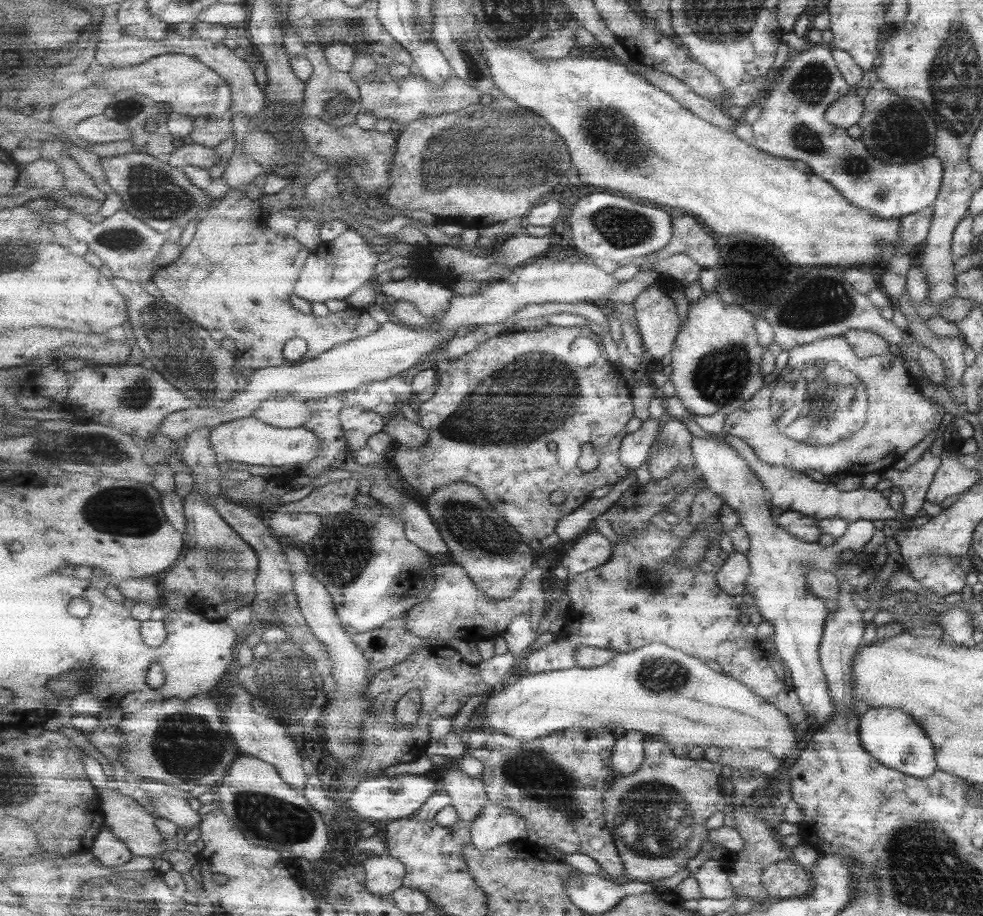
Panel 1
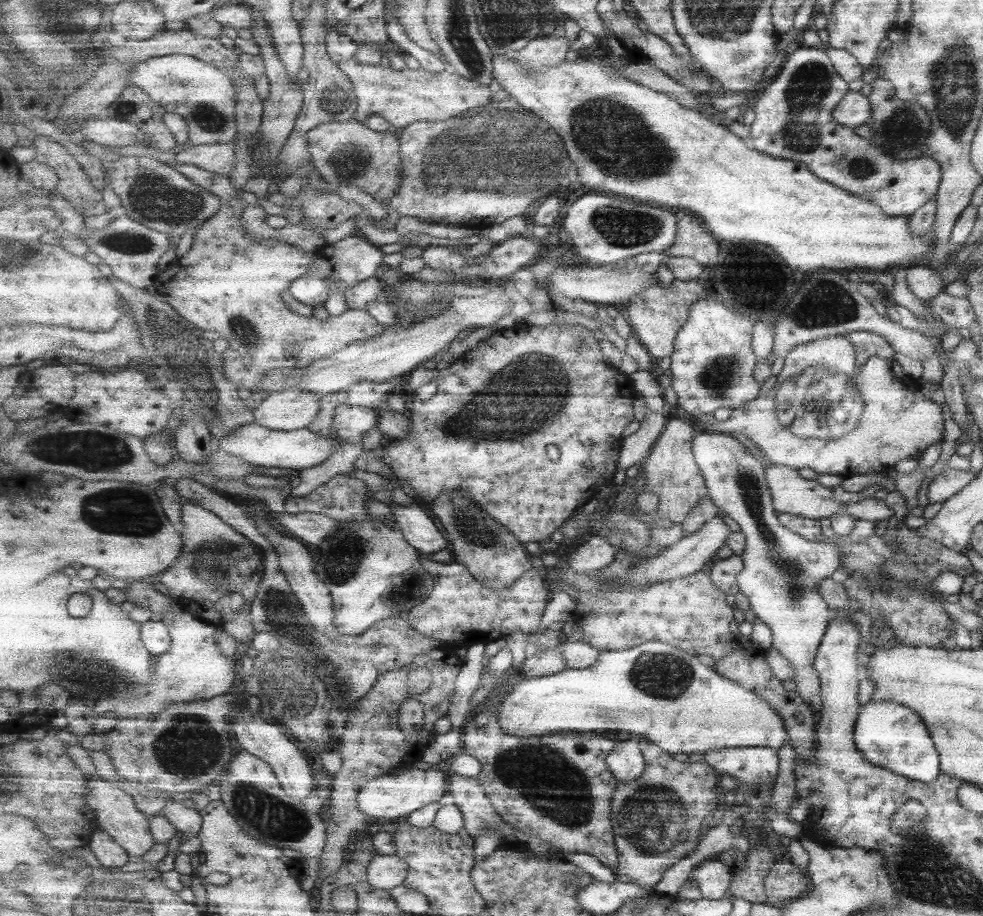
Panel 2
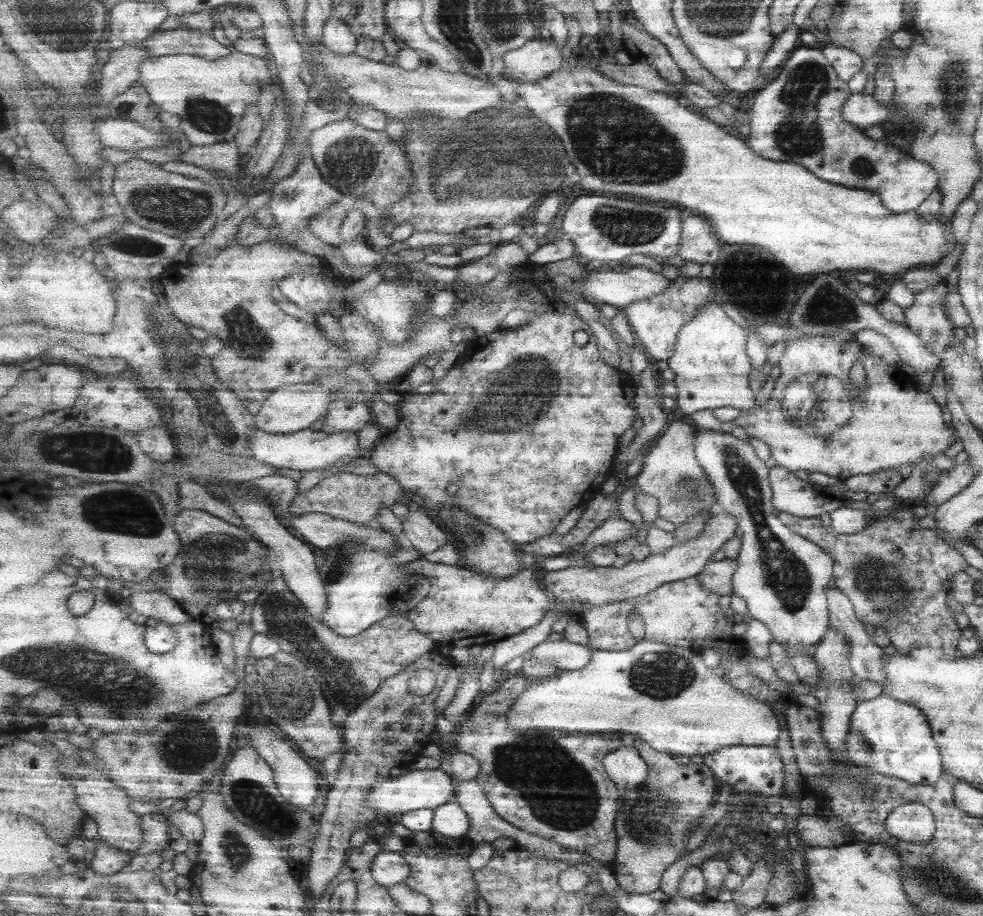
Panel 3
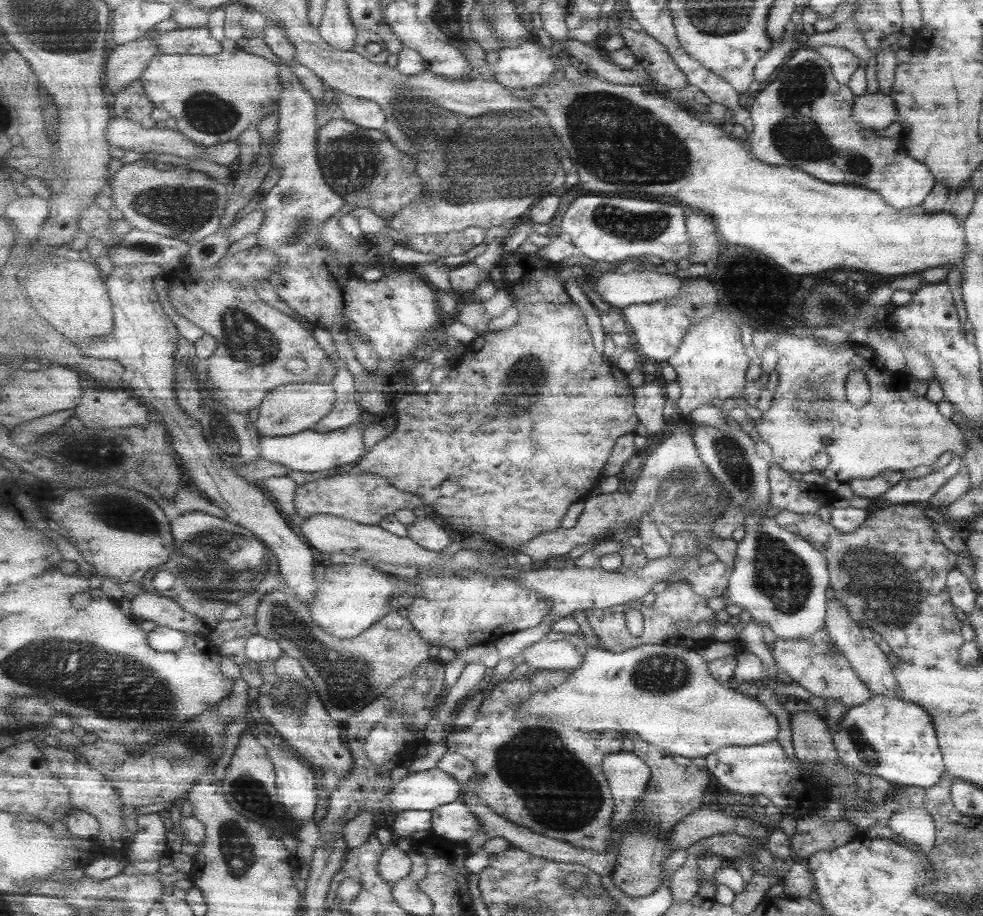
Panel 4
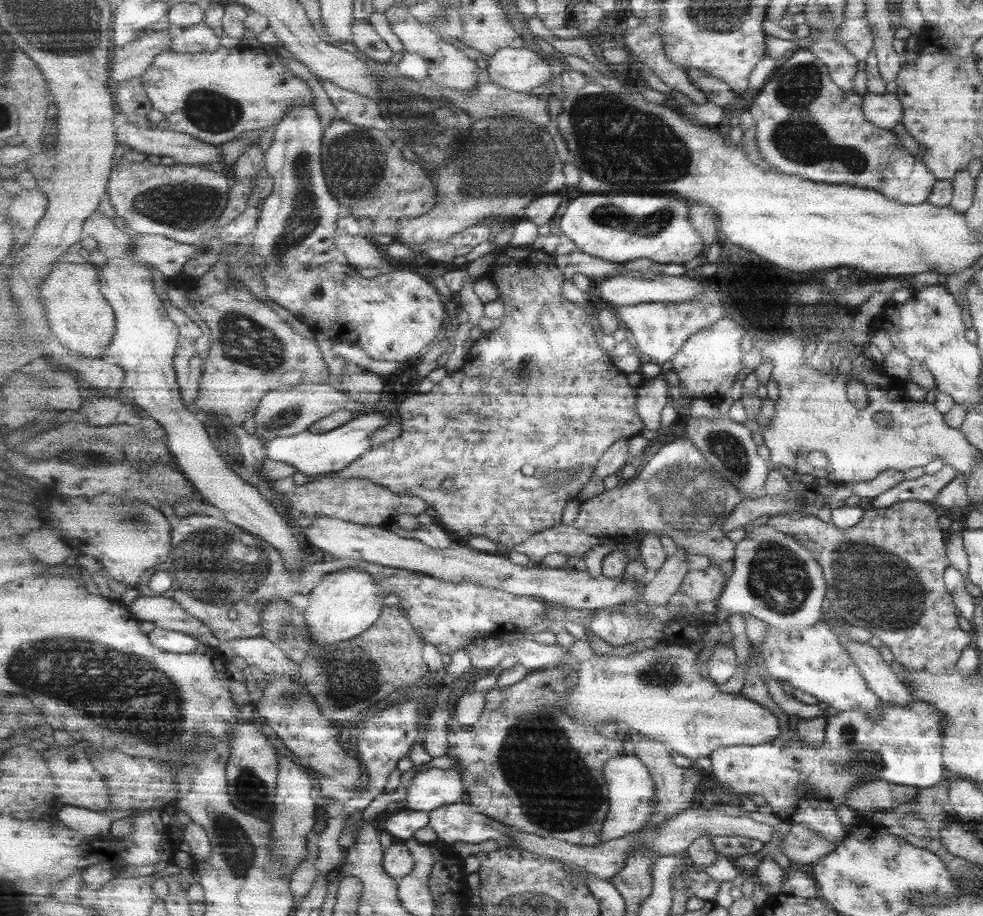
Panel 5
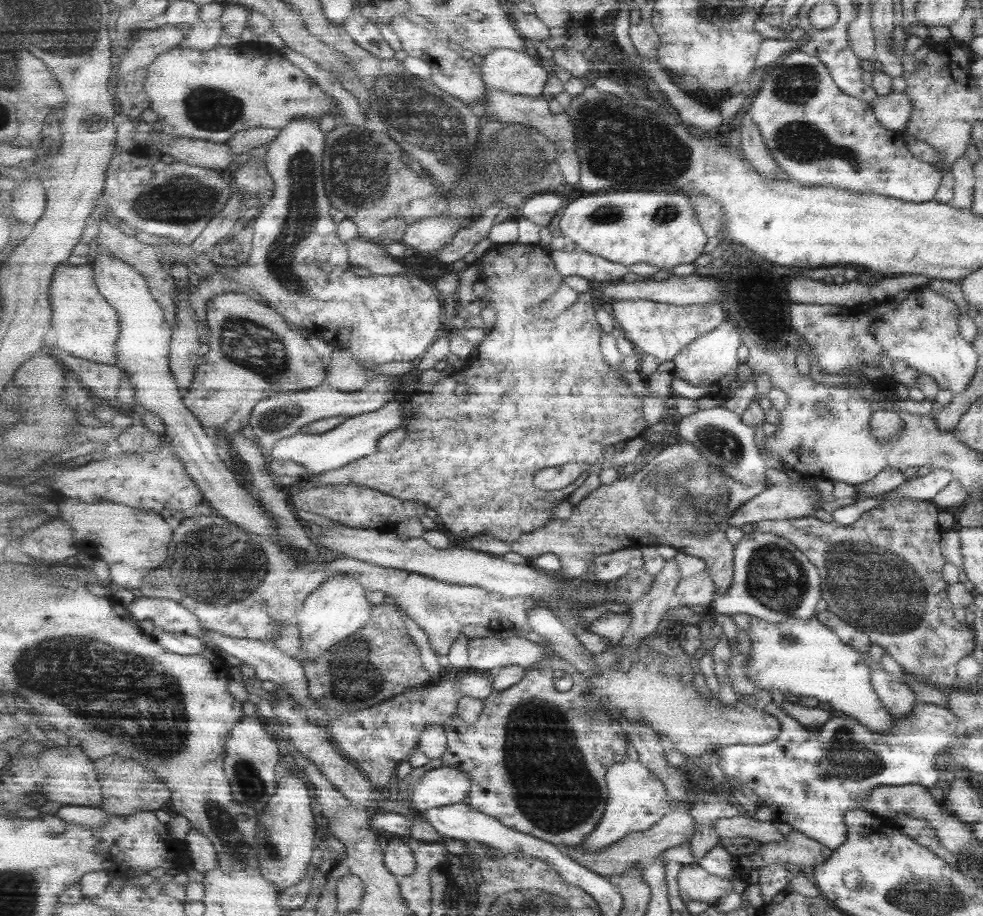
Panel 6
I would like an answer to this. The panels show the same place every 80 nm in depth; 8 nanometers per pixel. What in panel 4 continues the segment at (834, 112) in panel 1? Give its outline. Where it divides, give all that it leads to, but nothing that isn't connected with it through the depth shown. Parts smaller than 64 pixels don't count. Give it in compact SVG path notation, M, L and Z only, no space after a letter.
M866 93L859 96L853 112L855 120L875 130L887 128L897 119L897 108L892 98L879 93Z

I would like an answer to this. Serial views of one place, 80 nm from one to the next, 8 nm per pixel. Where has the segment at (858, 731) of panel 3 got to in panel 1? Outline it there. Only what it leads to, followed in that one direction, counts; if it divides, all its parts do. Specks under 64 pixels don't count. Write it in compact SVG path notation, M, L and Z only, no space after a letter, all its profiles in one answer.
M870 708L860 716L860 737L863 746L887 768L898 769L907 776L928 778L935 772L933 746L919 724L897 708Z

